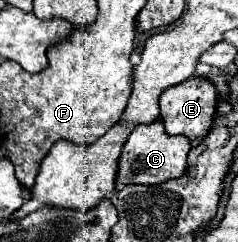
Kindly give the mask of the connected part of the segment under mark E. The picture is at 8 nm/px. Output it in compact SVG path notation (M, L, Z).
M190 78L190 82L182 82L178 86L172 86L170 90L164 90L160 96L160 116L166 132L170 136L182 134L190 140L202 140L214 122L216 114L216 104L218 104L218 92L214 84L206 78Z

